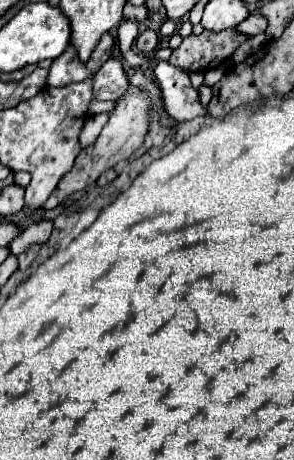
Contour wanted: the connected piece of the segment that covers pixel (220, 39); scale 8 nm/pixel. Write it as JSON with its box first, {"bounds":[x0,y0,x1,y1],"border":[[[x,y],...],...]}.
{"bounds":[168,29,248,73],"border":[[[226,29],[222,33],[202,31],[200,35],[186,37],[182,45],[172,51],[168,63],[186,73],[208,71],[222,65],[246,39],[248,37],[236,29]]]}

